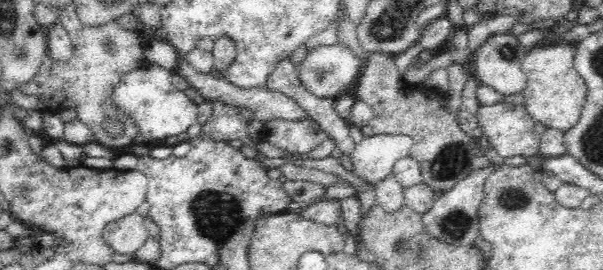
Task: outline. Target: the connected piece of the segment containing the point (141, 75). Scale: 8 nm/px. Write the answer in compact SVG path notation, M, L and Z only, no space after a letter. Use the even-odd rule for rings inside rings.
M142 65L122 77L122 83L114 89L114 109L120 117L130 117L138 133L144 139L166 139L170 135L186 133L194 123L198 123L198 105L184 95L184 91L172 85L172 73L158 65Z

